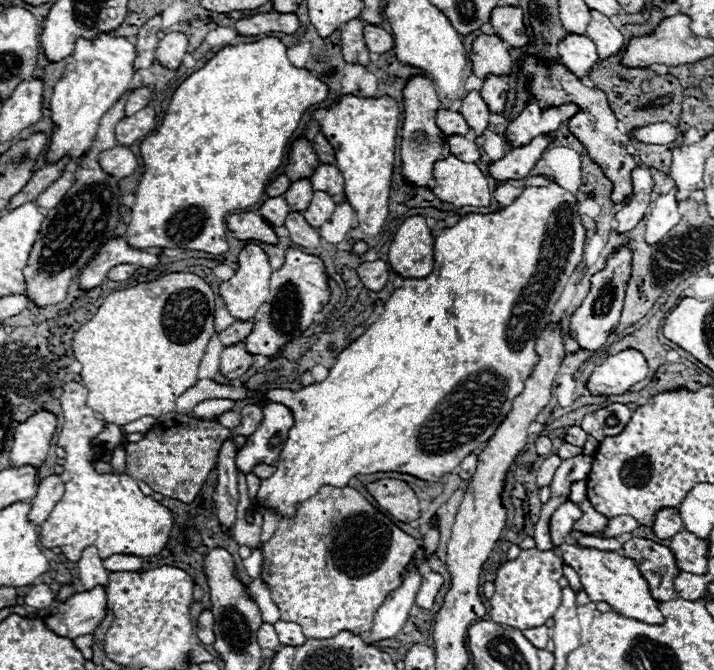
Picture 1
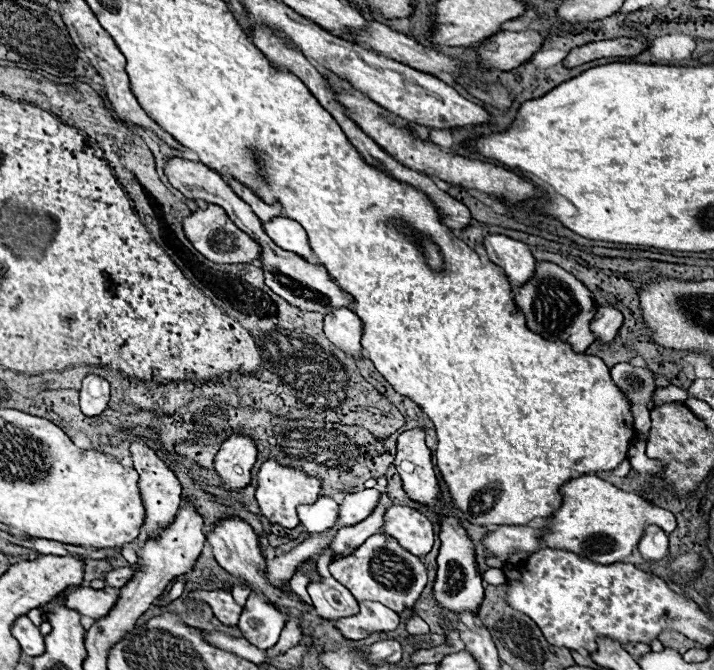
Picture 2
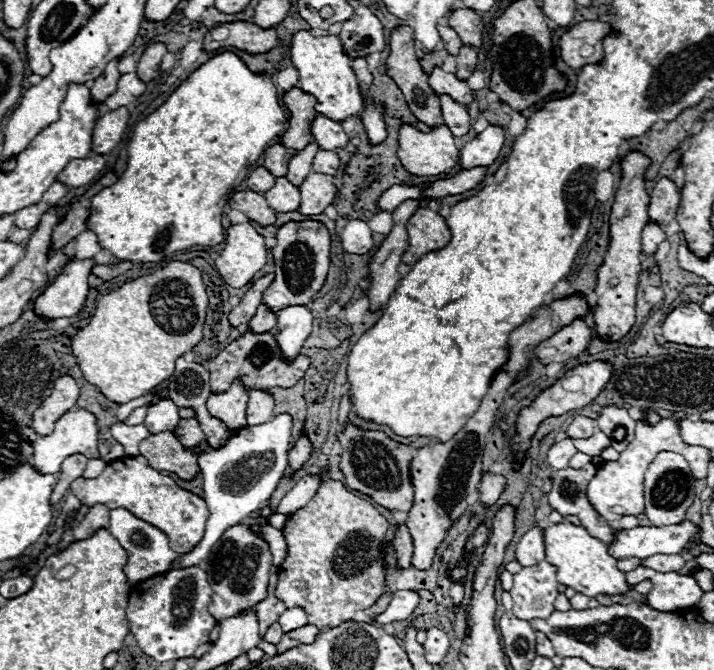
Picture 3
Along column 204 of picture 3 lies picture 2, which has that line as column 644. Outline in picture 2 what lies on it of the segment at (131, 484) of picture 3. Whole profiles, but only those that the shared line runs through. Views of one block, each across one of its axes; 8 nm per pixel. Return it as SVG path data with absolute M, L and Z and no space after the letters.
M586 474L562 486L562 504L544 526L540 548L570 548L570 552L582 552L582 556L598 560L598 564L612 564L632 554L646 524L656 524L670 534L676 528L676 518L670 510L644 502L636 494L622 492L598 476Z

